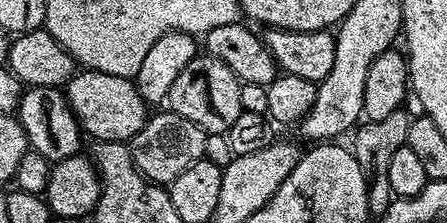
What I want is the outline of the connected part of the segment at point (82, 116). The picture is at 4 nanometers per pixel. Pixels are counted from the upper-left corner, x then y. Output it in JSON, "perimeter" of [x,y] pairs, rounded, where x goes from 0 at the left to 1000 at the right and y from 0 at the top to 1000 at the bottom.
{"perimeter":[[[183,309],[148,368],[143,422],[161,507],[174,534],[177,570],[199,619],[204,605],[204,628],[221,641],[282,641],[304,614],[313,578],[322,578],[331,529],[331,466],[309,408],[300,354]]]}

